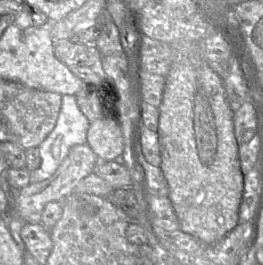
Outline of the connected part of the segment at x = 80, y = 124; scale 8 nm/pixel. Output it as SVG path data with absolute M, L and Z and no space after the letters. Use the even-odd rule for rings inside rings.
M63 95L56 125L38 146L41 165L30 172L30 183L48 179L73 146L86 144L89 125L89 120L78 107L76 97Z

